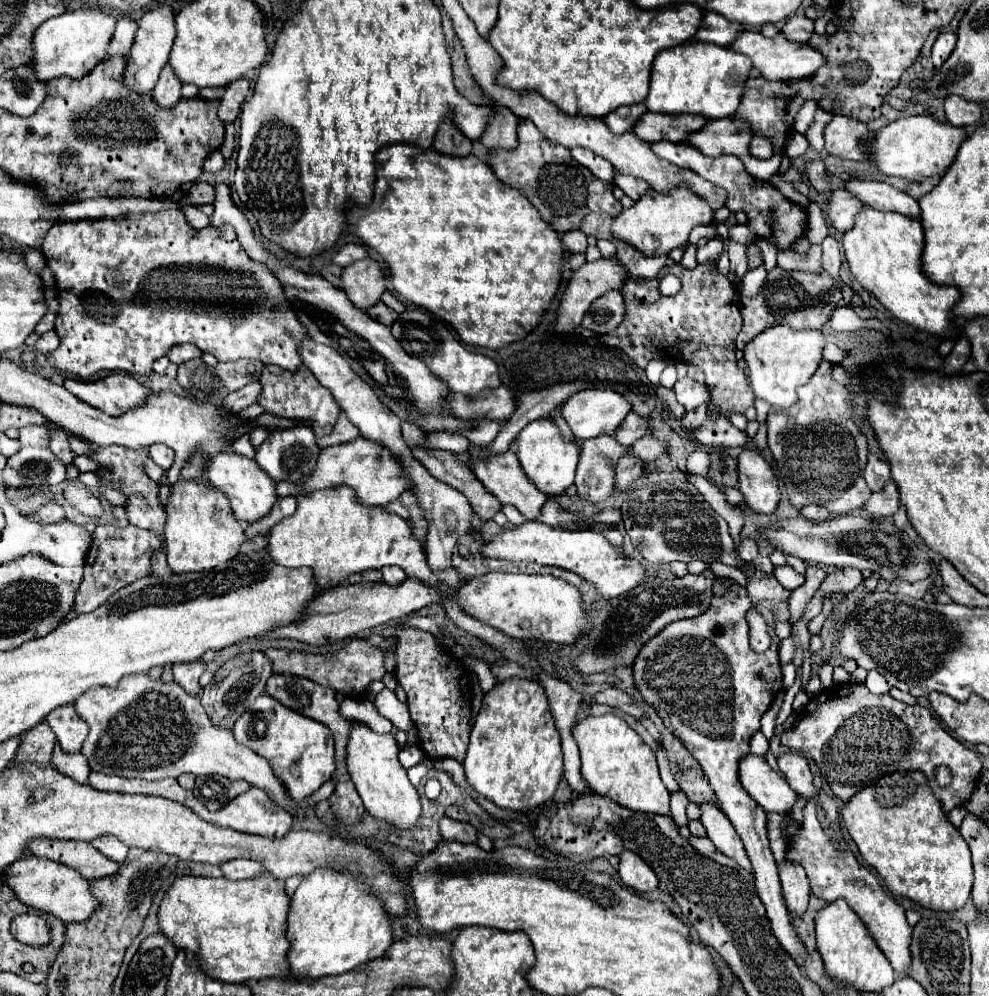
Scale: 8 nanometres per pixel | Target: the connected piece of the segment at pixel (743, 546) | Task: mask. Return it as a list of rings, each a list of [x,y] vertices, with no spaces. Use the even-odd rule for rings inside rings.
[[[744,538],[740,544],[738,544],[738,554],[744,562],[752,562],[756,560],[758,556],[758,546],[756,546],[756,540],[752,538]]]

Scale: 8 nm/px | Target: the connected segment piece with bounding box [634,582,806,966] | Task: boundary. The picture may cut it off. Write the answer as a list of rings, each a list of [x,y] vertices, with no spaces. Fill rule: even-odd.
[[[734,582],[726,596],[712,598],[712,606],[704,614],[692,620],[672,622],[660,634],[650,638],[636,656],[634,680],[642,698],[654,706],[672,734],[676,734],[676,738],[700,762],[710,786],[718,796],[722,812],[736,828],[748,858],[752,860],[756,890],[766,906],[774,936],[798,962],[798,966],[804,966],[806,950],[796,936],[784,906],[778,868],[768,842],[766,812],[740,786],[740,776],[736,774],[738,760],[750,752],[752,734],[760,730],[762,714],[774,702],[774,696],[782,690],[782,668],[778,660],[780,640],[774,634],[774,618],[778,616],[780,620],[788,622],[790,612],[788,604],[772,604],[766,600],[758,602],[756,610],[766,620],[772,636],[770,648],[758,654],[748,644],[746,612],[750,608],[754,608],[754,604],[748,598],[746,588],[740,588]]]

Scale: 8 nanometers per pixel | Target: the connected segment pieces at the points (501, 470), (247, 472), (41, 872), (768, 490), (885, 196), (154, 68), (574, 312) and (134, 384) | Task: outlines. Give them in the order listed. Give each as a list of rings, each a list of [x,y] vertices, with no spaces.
[[[512,450],[498,454],[496,458],[480,458],[480,462],[472,462],[470,458],[470,470],[484,484],[484,488],[500,500],[500,504],[516,506],[528,520],[534,520],[536,516],[540,516],[540,508],[546,502],[546,496],[540,490],[536,490],[534,482],[526,478],[524,470],[520,470],[520,460]]]
[[[222,452],[212,458],[212,462],[208,466],[208,480],[212,486],[226,492],[226,496],[230,498],[234,516],[240,522],[256,522],[256,520],[264,518],[278,500],[276,482],[272,478],[268,478],[268,474],[264,474],[264,470],[260,470],[260,466],[256,466],[256,462],[252,458],[246,458],[246,456],[234,454],[234,452]]]
[[[26,856],[26,858],[16,860],[14,864],[8,866],[6,884],[16,892],[16,896],[24,904],[34,906],[40,912],[54,914],[66,924],[82,922],[98,908],[98,900],[90,892],[92,882],[86,880],[78,870],[72,870],[70,866],[62,866],[60,862],[52,862],[48,858]]]
[[[744,448],[738,456],[738,488],[746,504],[758,514],[772,514],[780,502],[778,480],[770,462],[758,452]]]
[[[852,178],[852,180],[846,180],[842,188],[854,194],[866,206],[872,206],[876,210],[890,210],[890,212],[906,214],[908,218],[920,218],[918,202],[912,196],[892,188],[886,182]]]
[[[158,4],[158,6],[148,10],[138,20],[136,40],[134,40],[134,46],[132,46],[130,54],[126,56],[128,58],[128,68],[126,68],[124,84],[130,90],[136,90],[140,94],[146,94],[146,92],[154,90],[154,86],[158,82],[158,76],[160,76],[160,70],[168,62],[168,56],[170,56],[170,50],[172,50],[172,42],[174,42],[174,34],[176,34],[174,8],[170,4]]]
[[[616,256],[600,258],[596,262],[586,262],[582,268],[578,268],[572,274],[572,280],[568,282],[568,286],[566,286],[566,290],[564,290],[562,298],[560,298],[556,330],[558,332],[572,332],[574,328],[578,328],[582,318],[584,318],[584,314],[588,312],[588,306],[596,298],[606,294],[608,290],[620,290],[620,286],[624,286],[626,280],[628,280],[628,274],[624,274],[624,266],[620,266],[620,260]]]
[[[110,374],[96,382],[82,382],[74,378],[64,380],[64,388],[82,402],[120,416],[148,398],[150,390],[128,374]]]

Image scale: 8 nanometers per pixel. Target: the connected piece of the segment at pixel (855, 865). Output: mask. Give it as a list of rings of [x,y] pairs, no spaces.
[[[810,800],[802,812],[804,812],[804,822],[794,838],[794,848],[786,852],[786,858],[800,862],[804,866],[808,880],[810,880],[812,894],[816,894],[818,898],[822,898],[826,902],[834,902],[836,898],[846,898],[846,902],[852,906],[852,910],[856,910],[856,914],[868,926],[870,934],[874,936],[876,944],[890,960],[892,968],[900,976],[906,976],[910,958],[912,958],[912,954],[910,954],[912,926],[906,922],[904,908],[890,894],[886,894],[886,890],[880,886],[878,878],[866,866],[860,866],[860,862],[856,860],[856,856],[850,850],[838,852],[832,846],[830,838],[826,836],[826,832],[822,830],[822,826],[818,822],[818,808],[816,808],[814,800]]]

